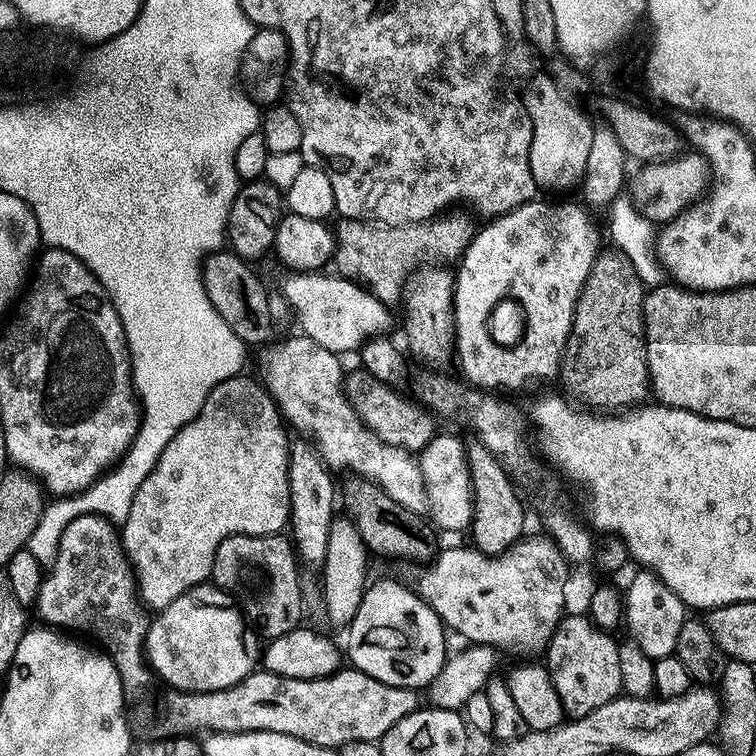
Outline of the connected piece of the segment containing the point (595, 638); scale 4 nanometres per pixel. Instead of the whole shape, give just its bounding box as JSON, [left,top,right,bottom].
[546,615,622,718]

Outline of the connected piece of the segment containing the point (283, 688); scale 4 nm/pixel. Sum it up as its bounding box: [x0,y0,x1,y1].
[194,670,422,750]

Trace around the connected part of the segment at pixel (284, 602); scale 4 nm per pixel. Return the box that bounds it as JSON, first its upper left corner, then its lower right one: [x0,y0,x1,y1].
[210,532,305,640]

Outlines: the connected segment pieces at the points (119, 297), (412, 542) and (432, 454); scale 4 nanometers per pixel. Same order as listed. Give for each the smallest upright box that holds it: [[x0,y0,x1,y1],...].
[[26,246,245,565],[340,475,438,564],[418,431,473,532]]

